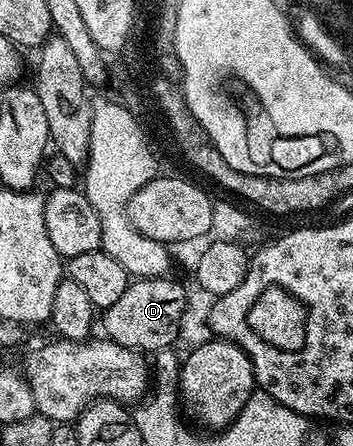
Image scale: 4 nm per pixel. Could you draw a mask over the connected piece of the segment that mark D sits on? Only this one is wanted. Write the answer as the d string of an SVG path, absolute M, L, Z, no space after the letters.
M172 276L162 278L137 278L129 281L126 292L115 304L103 311L103 333L112 341L141 352L159 352L169 349L180 334L180 321L184 318L184 286Z

